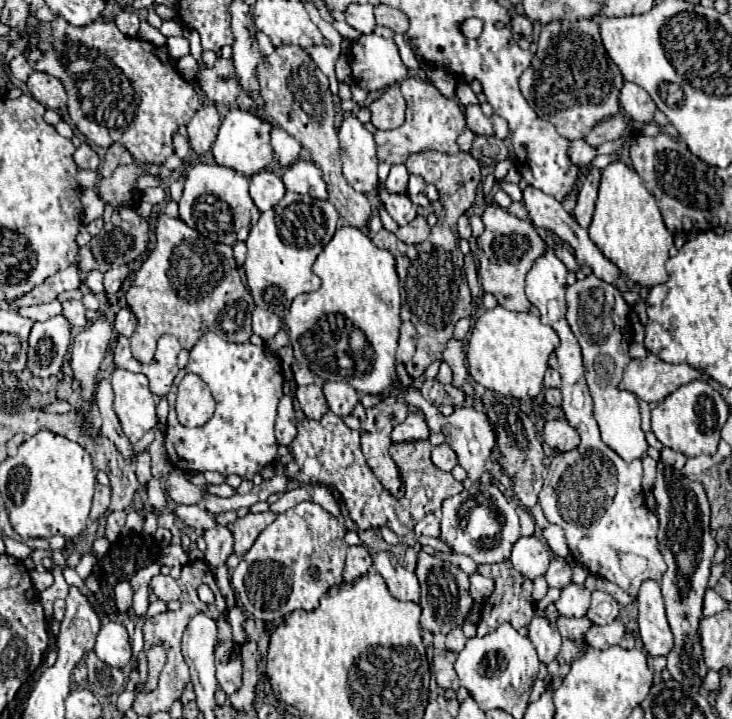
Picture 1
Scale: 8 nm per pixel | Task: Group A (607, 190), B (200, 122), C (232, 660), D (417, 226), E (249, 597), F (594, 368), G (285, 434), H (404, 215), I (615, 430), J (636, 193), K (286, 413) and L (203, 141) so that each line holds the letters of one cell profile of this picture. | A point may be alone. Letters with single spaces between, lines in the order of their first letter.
A J
B L
C
D
E
F I
G K
H

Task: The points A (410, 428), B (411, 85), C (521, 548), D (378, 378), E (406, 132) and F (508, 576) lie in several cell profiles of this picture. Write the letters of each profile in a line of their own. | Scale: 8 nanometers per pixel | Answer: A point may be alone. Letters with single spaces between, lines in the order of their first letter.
A
B E
C
D
F

